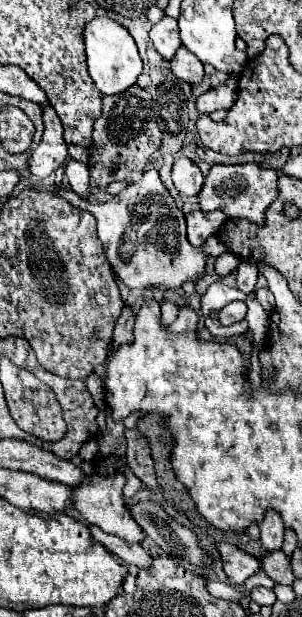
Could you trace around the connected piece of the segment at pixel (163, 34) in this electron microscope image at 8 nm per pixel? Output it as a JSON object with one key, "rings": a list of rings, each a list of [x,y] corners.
{"rings":[[[164,16],[158,24],[152,26],[150,30],[150,40],[154,44],[154,48],[166,58],[172,60],[172,56],[176,54],[176,50],[180,48],[180,36],[178,36],[178,24],[174,18]]]}

